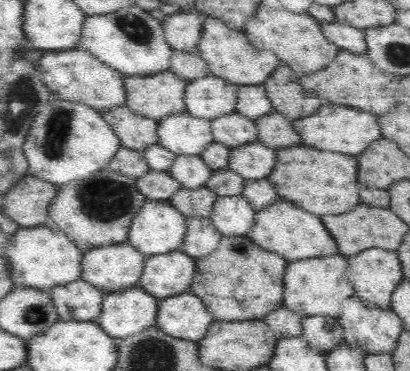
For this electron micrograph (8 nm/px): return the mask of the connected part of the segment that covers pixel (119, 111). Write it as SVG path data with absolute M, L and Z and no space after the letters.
M126 104L100 110L100 115L115 131L115 134L120 138L123 147L143 152L148 146L158 143L158 136L156 133L158 121L133 112Z

